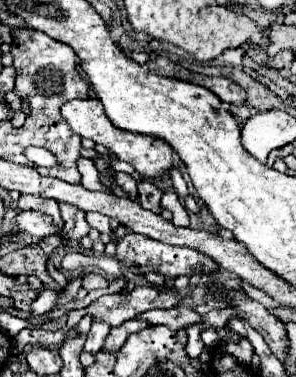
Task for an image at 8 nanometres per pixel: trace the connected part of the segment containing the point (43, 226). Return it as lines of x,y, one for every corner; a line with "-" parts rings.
34,210
18,212
16,224
22,232
26,232
34,238
44,238
44,236
50,236
50,234
58,234
58,228
52,224
52,218
42,214
42,212
34,212

